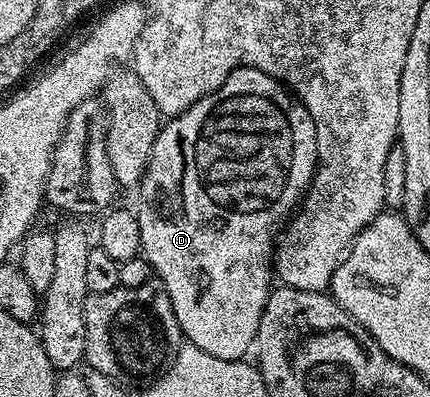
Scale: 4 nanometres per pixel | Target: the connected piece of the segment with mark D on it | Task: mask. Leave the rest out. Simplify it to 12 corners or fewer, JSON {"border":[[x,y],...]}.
{"border":[[241,66],[171,117],[136,187],[185,341],[251,353],[276,235],[318,164]]}

